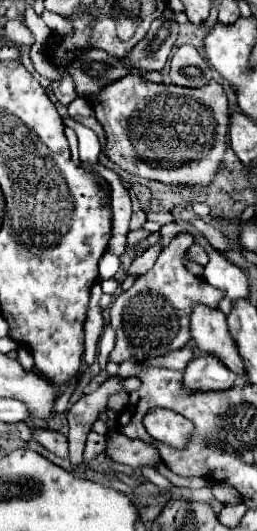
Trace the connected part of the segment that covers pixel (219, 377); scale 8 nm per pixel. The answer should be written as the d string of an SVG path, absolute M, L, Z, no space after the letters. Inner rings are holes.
M199 355L183 371L183 387L195 391L225 391L231 389L237 375L213 355Z

